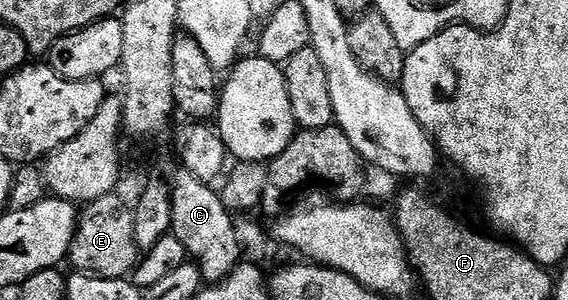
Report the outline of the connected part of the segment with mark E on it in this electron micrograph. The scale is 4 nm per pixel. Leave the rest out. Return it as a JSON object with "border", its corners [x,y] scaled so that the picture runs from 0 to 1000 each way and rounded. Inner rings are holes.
{"border":[[[204,643],[181,653],[174,667],[155,677],[141,703],[136,730],[136,770],[129,790],[129,810],[121,830],[120,883],[129,883],[130,903],[144,913],[164,913],[169,927],[217,927],[225,930],[234,910],[234,890],[245,870],[245,837],[238,813],[238,733],[229,677],[206,660]]]}

